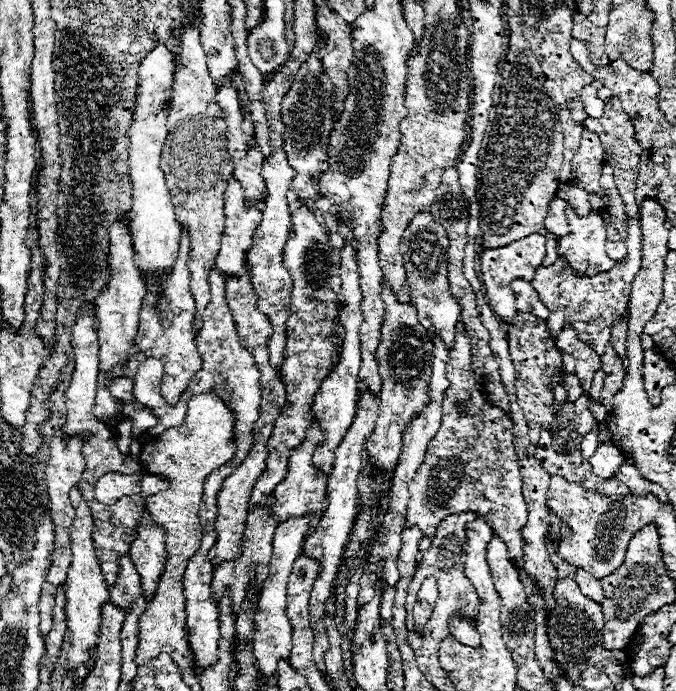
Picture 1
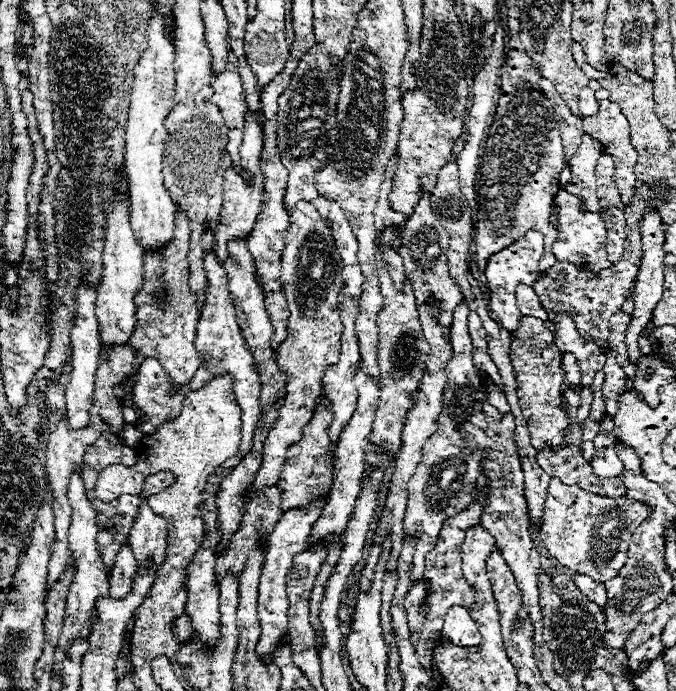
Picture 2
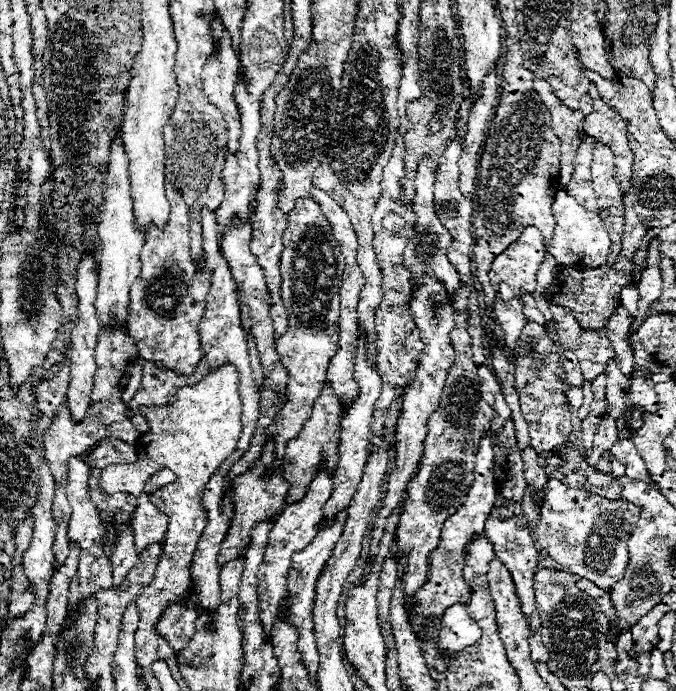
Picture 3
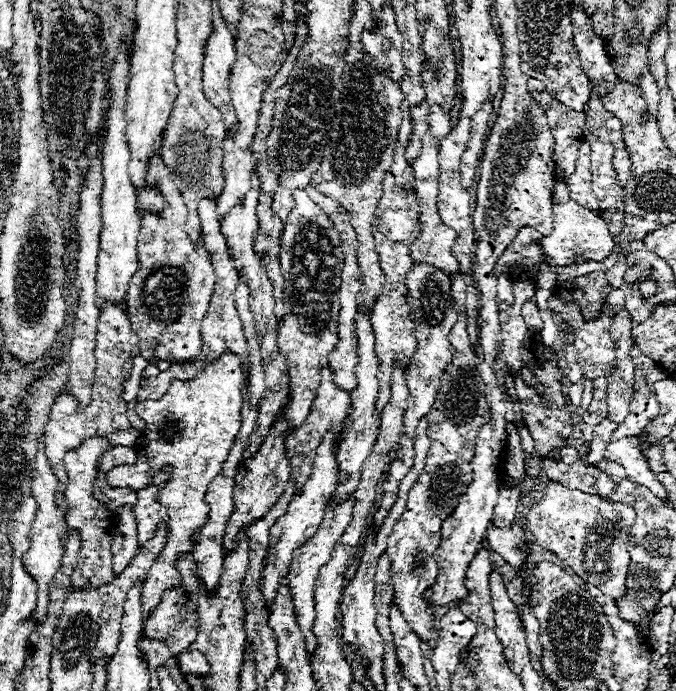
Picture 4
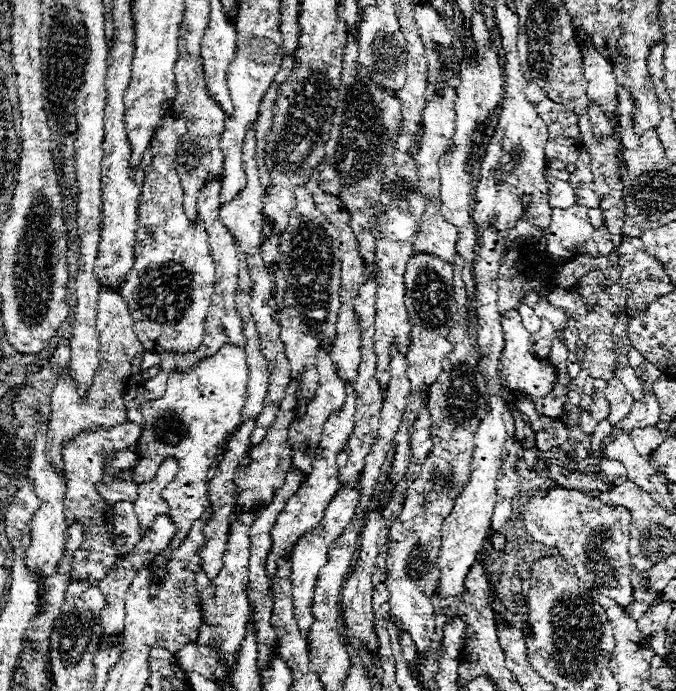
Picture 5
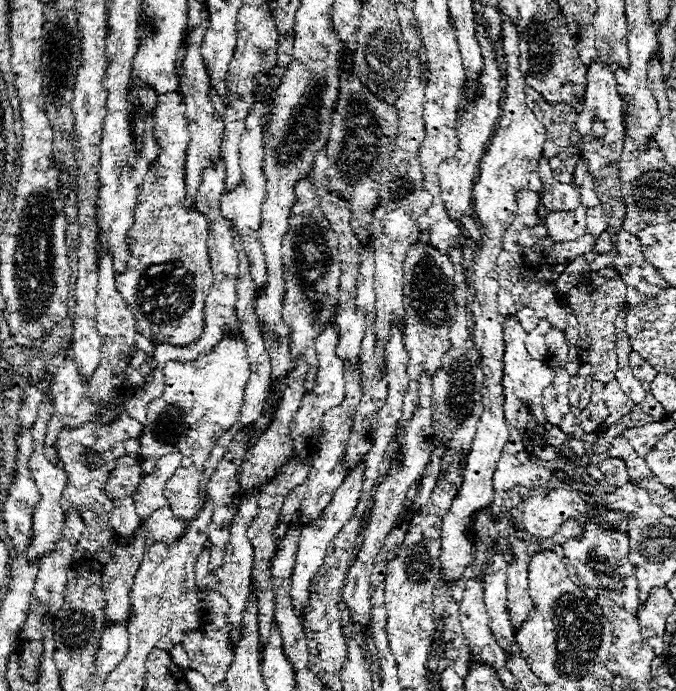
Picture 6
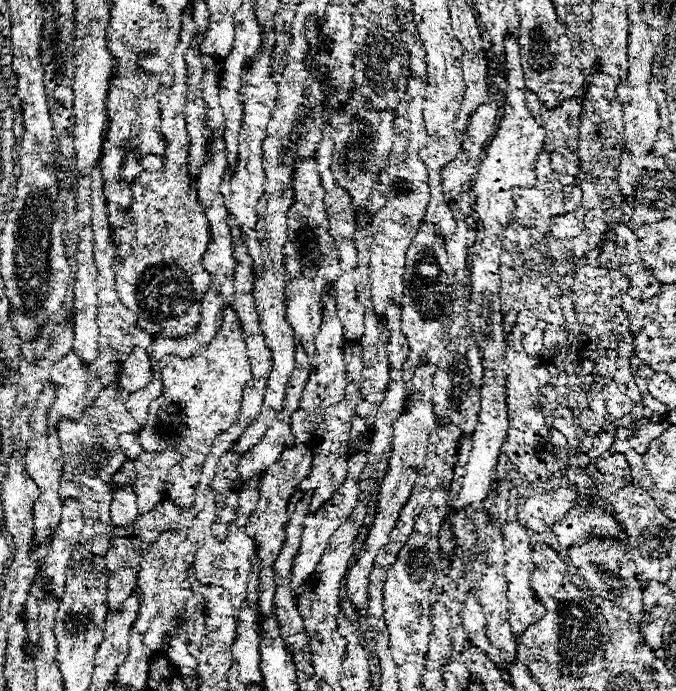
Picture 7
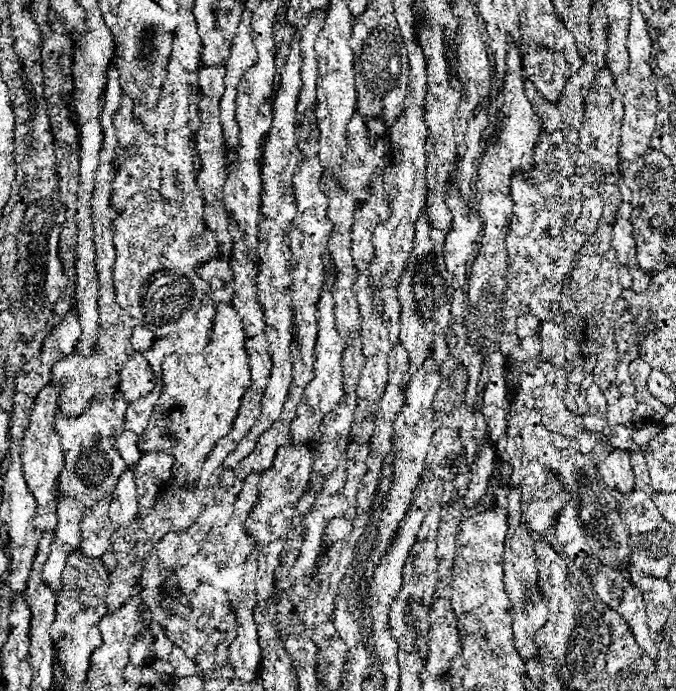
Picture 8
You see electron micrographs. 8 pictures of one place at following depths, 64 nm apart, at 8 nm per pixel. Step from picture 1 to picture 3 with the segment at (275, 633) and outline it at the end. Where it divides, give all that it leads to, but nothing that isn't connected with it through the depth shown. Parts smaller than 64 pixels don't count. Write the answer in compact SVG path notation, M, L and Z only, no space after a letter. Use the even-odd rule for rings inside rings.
M326 464L320 466L320 472L316 472L316 478L312 480L312 484L308 486L308 492L304 496L304 500L296 502L296 504L290 504L284 508L282 516L274 522L272 530L270 530L270 540L268 540L268 546L266 546L266 554L264 554L264 562L260 564L260 576L258 576L258 596L260 596L260 620L264 624L264 630L266 634L270 634L272 630L272 624L276 620L280 612L280 600L284 596L288 596L286 592L286 576L288 576L288 570L290 570L290 562L292 562L292 554L306 548L312 538L316 536L316 524L324 518L324 512L322 512L322 506L326 504L326 500L330 498L332 494L332 474L326 470Z

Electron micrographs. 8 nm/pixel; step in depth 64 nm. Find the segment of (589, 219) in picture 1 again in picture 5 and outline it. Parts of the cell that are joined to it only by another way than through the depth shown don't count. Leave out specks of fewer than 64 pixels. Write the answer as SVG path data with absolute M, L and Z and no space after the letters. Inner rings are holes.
M572 206L572 208L552 208L550 214L550 228L546 232L546 240L548 240L548 252L554 260L574 260L578 254L590 254L594 258L598 256L608 256L614 250L614 242L612 236L606 228L592 228L588 222L588 208L584 206Z

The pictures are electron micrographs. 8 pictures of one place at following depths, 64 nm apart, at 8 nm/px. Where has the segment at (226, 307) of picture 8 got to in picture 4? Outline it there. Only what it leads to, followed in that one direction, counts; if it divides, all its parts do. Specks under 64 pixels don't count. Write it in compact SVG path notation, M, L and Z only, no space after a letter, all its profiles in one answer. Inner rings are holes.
M224 352L218 360L200 370L196 378L172 380L162 400L138 402L136 412L146 422L146 428L134 444L138 462L132 466L116 466L106 474L110 486L126 486L132 490L140 490L148 486L152 476L156 476L156 472L160 472L166 464L174 468L172 480L158 492L158 502L168 508L170 534L166 548L152 564L148 580L144 582L142 608L146 614L154 610L156 604L160 604L166 588L178 586L180 576L174 568L174 560L178 558L178 554L192 550L192 534L206 524L208 504L204 502L204 494L210 480L220 474L222 462L226 460L232 442L240 430L244 384L246 374L242 370L240 356L234 352Z

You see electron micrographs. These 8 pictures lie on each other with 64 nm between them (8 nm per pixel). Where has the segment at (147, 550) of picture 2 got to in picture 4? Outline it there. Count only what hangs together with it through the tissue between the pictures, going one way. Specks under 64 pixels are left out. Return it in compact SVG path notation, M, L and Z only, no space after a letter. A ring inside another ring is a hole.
M166 482L150 484L138 490L138 502L132 508L136 516L136 524L138 524L138 544L144 544L146 540L154 536L160 520L168 520L168 510L160 502L156 502L156 492L160 492L164 484Z

